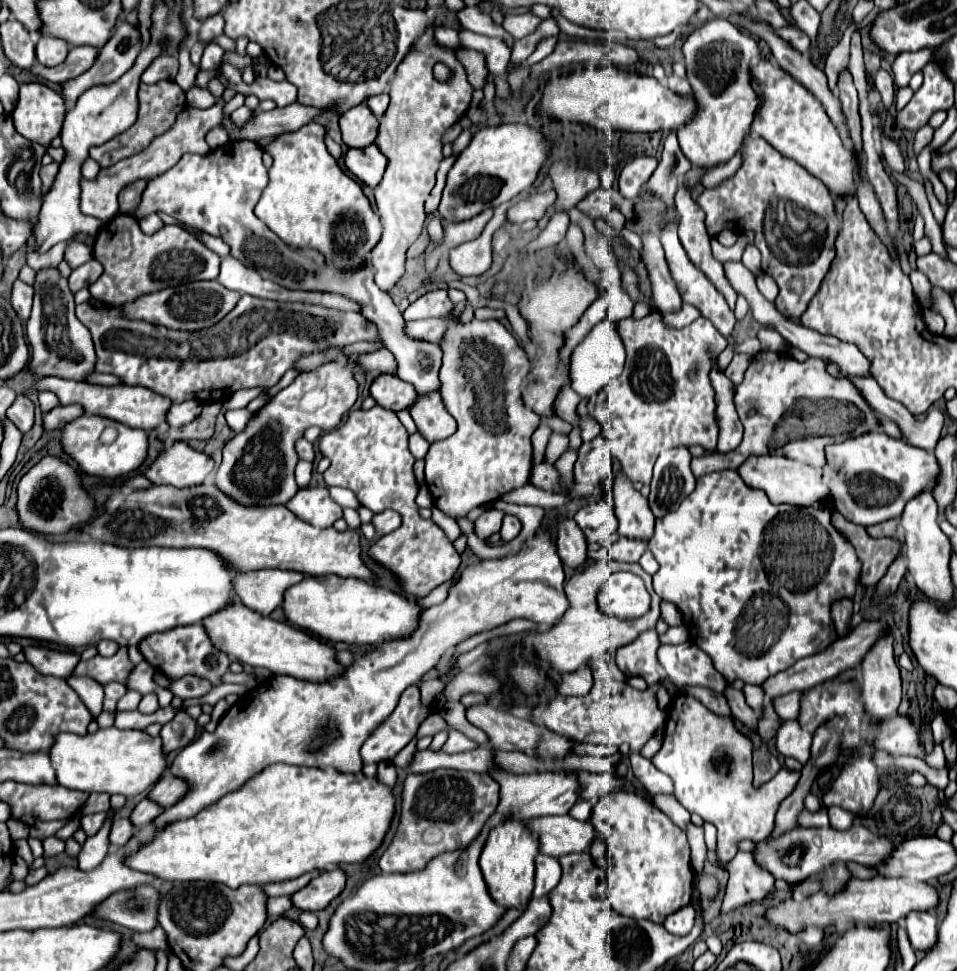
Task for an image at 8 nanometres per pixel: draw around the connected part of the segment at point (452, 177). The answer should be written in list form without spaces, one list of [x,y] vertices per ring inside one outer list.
[[[499,125],[479,129],[471,143],[461,151],[451,171],[439,203],[439,215],[445,221],[467,221],[489,207],[511,201],[521,191],[529,189],[545,161],[543,135],[529,125]]]

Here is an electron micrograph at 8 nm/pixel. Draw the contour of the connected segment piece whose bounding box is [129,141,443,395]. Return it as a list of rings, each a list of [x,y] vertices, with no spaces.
[[[229,141],[209,155],[183,155],[179,163],[151,179],[141,193],[139,205],[133,215],[143,219],[151,213],[167,213],[187,225],[193,225],[209,235],[221,237],[231,245],[231,255],[243,265],[255,269],[261,277],[285,287],[285,289],[319,289],[319,293],[341,293],[351,301],[361,305],[365,319],[373,321],[381,333],[383,345],[393,353],[397,361],[397,375],[411,383],[419,395],[425,395],[439,387],[439,367],[441,367],[441,345],[429,341],[411,339],[405,333],[405,319],[393,299],[383,293],[373,281],[373,265],[367,261],[357,269],[335,269],[331,267],[323,253],[313,249],[291,249],[285,245],[255,213],[257,199],[269,183],[265,177],[265,165],[261,161],[263,149],[251,141]]]

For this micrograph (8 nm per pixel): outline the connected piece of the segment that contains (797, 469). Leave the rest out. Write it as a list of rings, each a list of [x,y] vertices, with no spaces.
[[[761,455],[761,457],[749,457],[739,469],[739,475],[743,481],[753,489],[763,489],[771,503],[789,503],[789,505],[801,505],[811,507],[821,501],[829,501],[829,481],[825,481],[825,475],[821,469],[813,469],[811,465],[805,465],[801,461],[793,461],[787,457],[775,457],[775,455]]]

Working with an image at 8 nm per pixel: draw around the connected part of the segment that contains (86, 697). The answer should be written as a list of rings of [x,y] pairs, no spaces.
[[[67,677],[65,679],[71,689],[75,689],[81,697],[81,701],[89,707],[89,711],[97,717],[101,713],[103,705],[103,687],[99,683],[93,683],[89,677]]]

